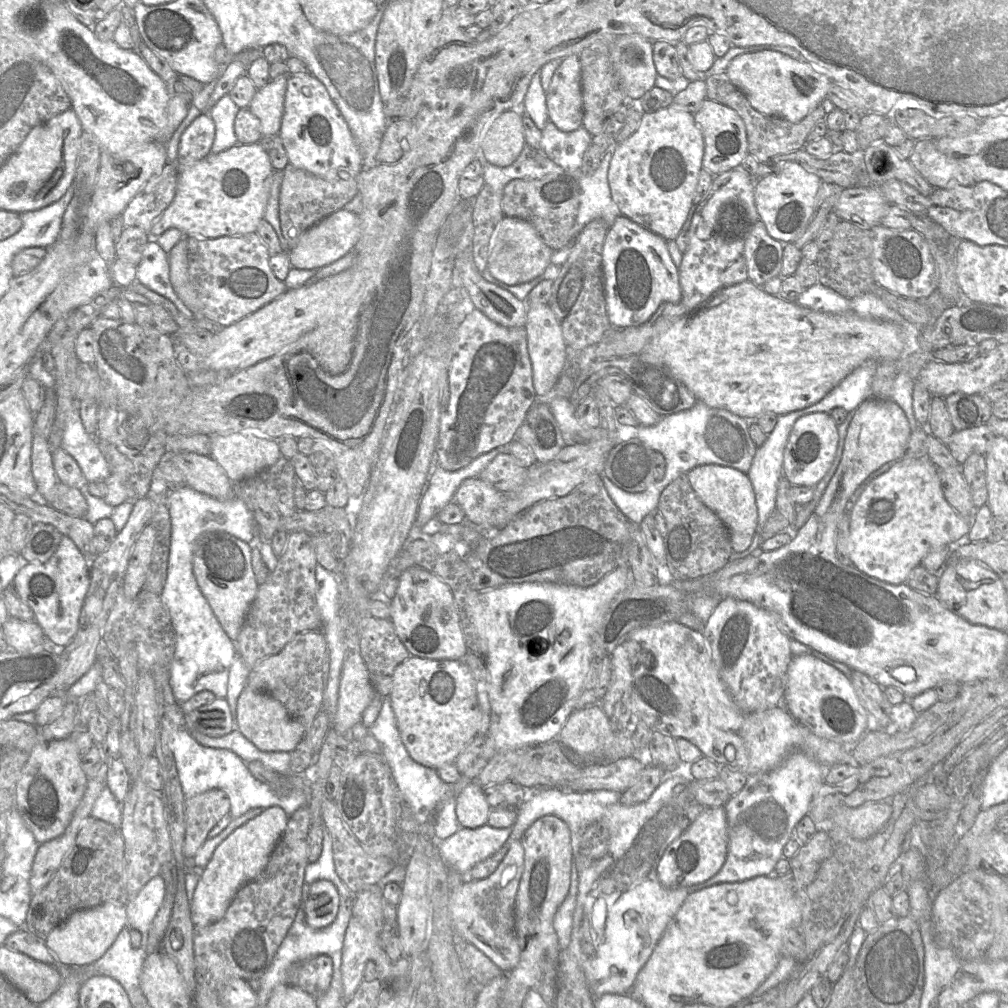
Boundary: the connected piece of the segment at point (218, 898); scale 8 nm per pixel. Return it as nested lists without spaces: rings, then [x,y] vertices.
[[[280,807],[264,809],[259,816],[239,827],[216,848],[211,860],[203,868],[191,899],[191,919],[195,926],[207,926],[222,919],[237,891],[262,875],[274,847],[287,827],[288,819],[289,816]]]

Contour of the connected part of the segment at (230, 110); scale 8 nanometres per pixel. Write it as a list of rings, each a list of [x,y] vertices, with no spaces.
[[[228,94],[214,105],[209,106],[207,113],[215,123],[215,139],[210,153],[218,154],[238,143],[234,131],[234,121],[239,110]]]

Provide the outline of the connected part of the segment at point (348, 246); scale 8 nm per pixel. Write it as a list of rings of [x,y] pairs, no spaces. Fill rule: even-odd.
[[[341,208],[306,230],[297,245],[288,252],[292,267],[320,269],[351,251],[361,235],[359,216]]]

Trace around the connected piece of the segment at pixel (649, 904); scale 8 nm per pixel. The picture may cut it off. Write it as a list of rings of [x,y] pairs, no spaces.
[[[675,776],[668,779],[663,780],[660,785],[655,789],[649,799],[645,802],[632,805],[632,806],[625,806],[620,803],[612,804],[612,805],[603,805],[598,802],[595,797],[594,792],[586,791],[586,792],[577,792],[577,791],[566,791],[561,790],[559,788],[549,788],[549,787],[542,787],[542,788],[524,788],[527,792],[527,799],[523,803],[522,807],[519,809],[517,813],[517,819],[515,824],[512,827],[512,833],[506,843],[502,846],[502,848],[495,853],[494,855],[490,856],[489,858],[485,859],[484,861],[478,863],[474,866],[470,871],[464,874],[464,881],[476,881],[481,880],[489,877],[495,870],[498,868],[500,863],[502,862],[503,858],[507,854],[510,845],[514,841],[521,841],[525,831],[539,818],[546,816],[546,815],[556,815],[561,818],[563,821],[566,822],[568,825],[570,832],[575,833],[577,839],[579,841],[579,850],[580,850],[580,842],[584,830],[587,826],[594,822],[604,821],[607,824],[610,840],[608,845],[608,850],[606,854],[592,862],[586,868],[584,868],[581,872],[578,872],[578,894],[576,899],[576,906],[573,913],[573,925],[572,925],[572,932],[571,932],[571,939],[570,944],[567,947],[576,957],[579,965],[582,967],[583,972],[585,974],[588,987],[591,991],[591,994],[595,999],[601,997],[604,994],[630,994],[636,977],[645,963],[648,961],[649,957],[651,956],[654,948],[656,947],[657,943],[659,942],[660,938],[662,937],[665,929],[669,925],[670,921],[673,919],[683,902],[686,900],[687,896],[689,895],[689,888],[688,887],[677,887],[677,888],[666,888],[664,887],[658,879],[657,875],[657,866],[658,863],[665,852],[666,848],[678,837],[680,837],[688,828],[689,826],[696,820],[696,818],[700,815],[700,813],[705,809],[703,805],[701,805],[694,797],[691,792],[690,784],[691,784],[691,777],[686,778],[683,776]]]

